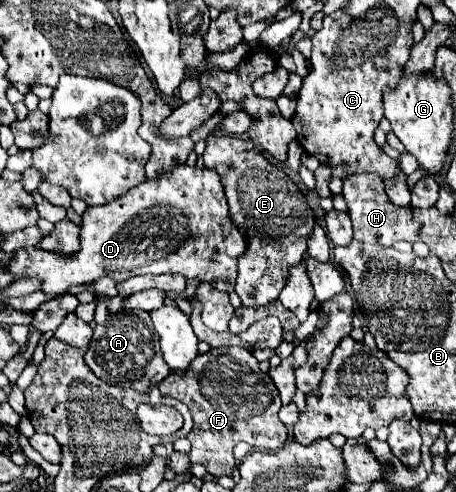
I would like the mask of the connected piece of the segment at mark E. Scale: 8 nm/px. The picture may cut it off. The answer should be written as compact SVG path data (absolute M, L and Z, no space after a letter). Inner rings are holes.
M211 133L205 143L205 167L211 167L219 173L229 201L231 219L235 225L243 225L247 229L247 235L251 235L247 251L239 259L235 293L241 297L243 305L265 305L279 297L279 291L285 287L289 267L299 263L305 255L307 235L315 225L315 215L305 195L291 181L291 177L279 165L271 163L253 145L253 141ZM283 235L287 235L283 239L287 241L287 245L281 243Z

